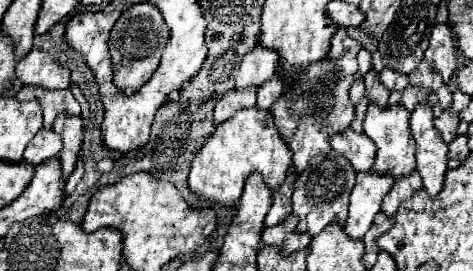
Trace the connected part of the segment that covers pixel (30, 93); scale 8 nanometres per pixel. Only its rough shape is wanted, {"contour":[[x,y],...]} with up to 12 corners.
{"contour":[[23,87],[21,101],[37,99],[43,107],[45,127],[51,127],[63,111],[81,115],[79,101],[71,89],[47,91]]}

